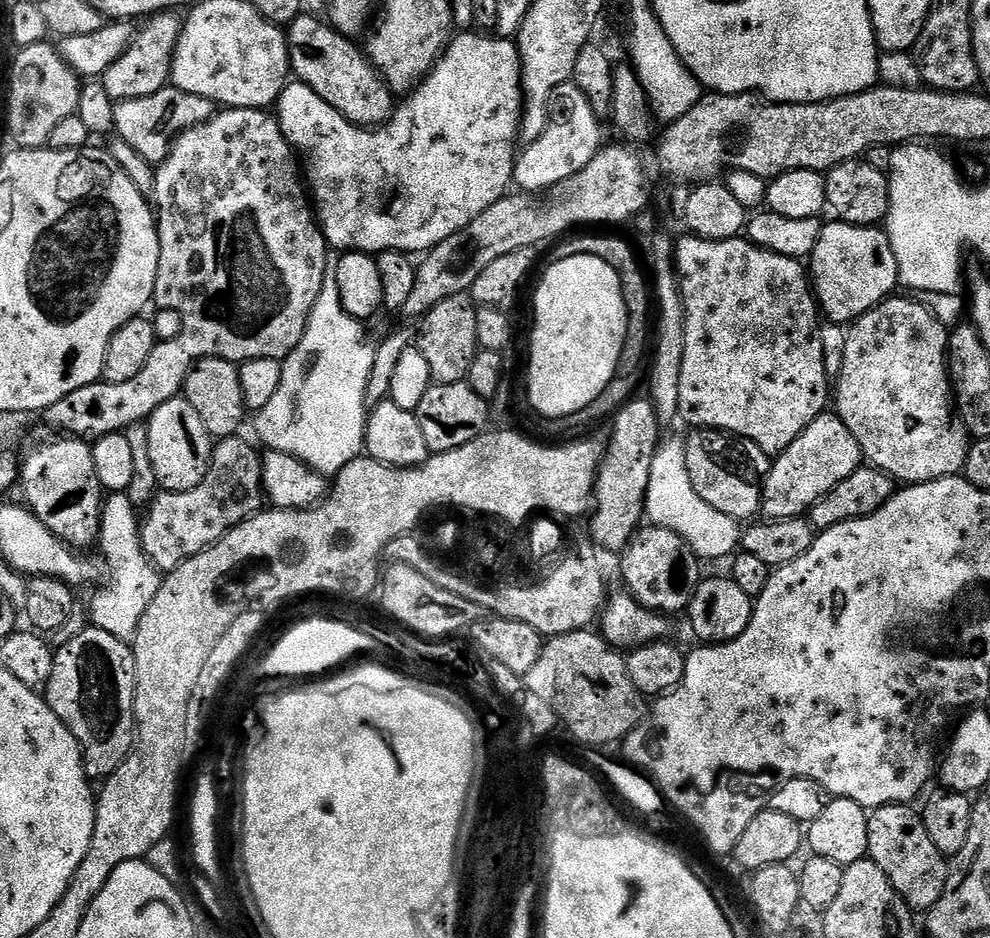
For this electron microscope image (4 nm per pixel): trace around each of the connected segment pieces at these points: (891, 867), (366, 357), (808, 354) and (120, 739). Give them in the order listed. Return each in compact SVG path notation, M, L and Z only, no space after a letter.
M887 804L869 815L868 856L890 878L913 913L924 914L942 898L950 864L926 834L923 815L914 809L907 804Z
M328 275L310 312L302 342L282 362L282 386L278 386L274 399L255 413L256 432L264 439L265 449L282 450L329 478L365 451L364 399L376 350L364 328L361 321L346 314L336 277Z
M684 234L684 237L677 239L674 244L674 271L680 285L680 296L684 300L686 326L686 354L682 354L682 378L678 382L679 419L692 424L688 426L696 430L719 430L746 438L757 444L770 458L782 455L790 446L790 442L794 442L794 438L798 438L798 434L802 434L802 430L806 430L806 426L810 426L810 422L822 415L830 404L830 377L826 370L820 337L822 316L818 311L805 265L799 260L791 260L782 254L759 248L747 238L707 240L701 236Z
M85 626L82 634L66 646L56 648L56 661L50 674L50 682L46 689L48 705L58 714L61 722L74 734L80 743L84 754L84 769L89 780L103 782L114 775L118 766L124 764L128 753L134 747L134 733L136 730L136 663L131 647L106 630L93 626Z

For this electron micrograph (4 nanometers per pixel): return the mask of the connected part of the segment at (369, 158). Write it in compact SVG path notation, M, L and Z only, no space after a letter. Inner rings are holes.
M460 34L449 43L444 49L441 57L436 62L436 67L412 89L411 93L403 97L404 100L395 105L392 119L387 124L375 129L359 128L358 125L350 123L342 114L329 110L326 102L314 94L314 90L305 88L296 82L285 84L280 99L274 105L274 115L280 124L282 134L286 142L291 146L292 151L302 161L302 172L306 177L307 187L310 189L310 200L314 205L314 215L320 225L320 231L324 233L328 241L329 249L340 248L341 253L345 252L367 252L379 254L386 250L398 250L409 254L427 253L434 246L446 242L450 234L458 234L482 210L490 210L494 202L498 202L509 191L513 183L512 169L516 167L518 155L518 137L520 135L520 117L524 94L520 86L520 49L511 39L499 38L495 40L492 34Z

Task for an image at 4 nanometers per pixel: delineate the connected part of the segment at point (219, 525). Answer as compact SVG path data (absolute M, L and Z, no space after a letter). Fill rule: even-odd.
M237 434L215 441L206 478L202 478L194 490L160 490L148 501L148 513L143 513L139 521L141 546L159 573L174 571L182 566L182 562L204 552L210 545L219 542L231 528L255 516L265 507L261 453L255 452L242 437Z

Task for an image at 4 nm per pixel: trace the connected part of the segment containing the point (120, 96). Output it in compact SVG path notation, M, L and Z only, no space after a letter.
M175 11L159 13L147 21L148 29L133 39L131 46L121 60L114 62L110 70L102 78L106 86L106 94L110 94L113 102L133 100L134 98L150 98L150 94L158 94L158 90L169 87L172 78L172 59L178 46L178 38L182 20Z

